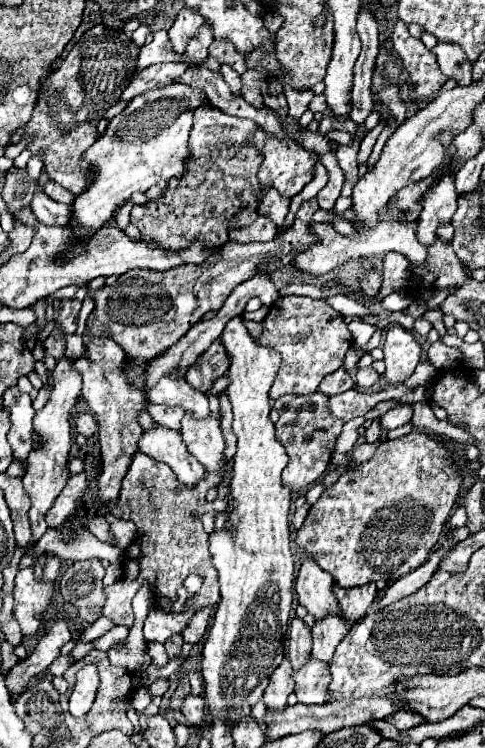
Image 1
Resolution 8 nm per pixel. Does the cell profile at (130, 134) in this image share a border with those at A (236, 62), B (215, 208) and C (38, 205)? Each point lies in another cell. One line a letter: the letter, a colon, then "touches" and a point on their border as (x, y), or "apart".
A: apart
B: touches (189, 143)
C: touches (70, 215)

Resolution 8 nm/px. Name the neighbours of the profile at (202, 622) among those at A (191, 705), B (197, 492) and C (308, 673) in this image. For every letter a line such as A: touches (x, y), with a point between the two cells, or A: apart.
A: apart
B: touches (205, 606)
C: apart

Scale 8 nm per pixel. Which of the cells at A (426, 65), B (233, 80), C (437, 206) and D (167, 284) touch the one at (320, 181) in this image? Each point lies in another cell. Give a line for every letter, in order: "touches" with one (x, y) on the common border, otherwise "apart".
A: apart
B: apart
C: apart
D: touches (289, 228)

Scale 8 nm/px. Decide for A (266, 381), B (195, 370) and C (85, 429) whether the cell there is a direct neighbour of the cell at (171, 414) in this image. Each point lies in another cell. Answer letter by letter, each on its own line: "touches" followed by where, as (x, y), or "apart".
A: apart
B: apart
C: apart

